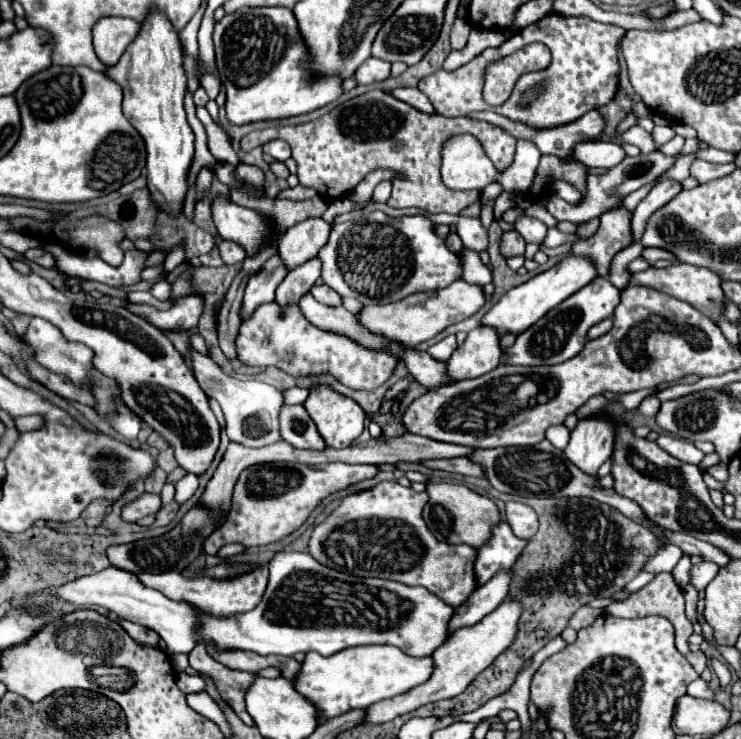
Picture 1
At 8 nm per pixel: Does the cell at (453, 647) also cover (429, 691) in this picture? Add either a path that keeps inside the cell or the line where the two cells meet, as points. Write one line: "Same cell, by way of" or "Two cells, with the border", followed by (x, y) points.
Same cell, by way of (453, 672)

